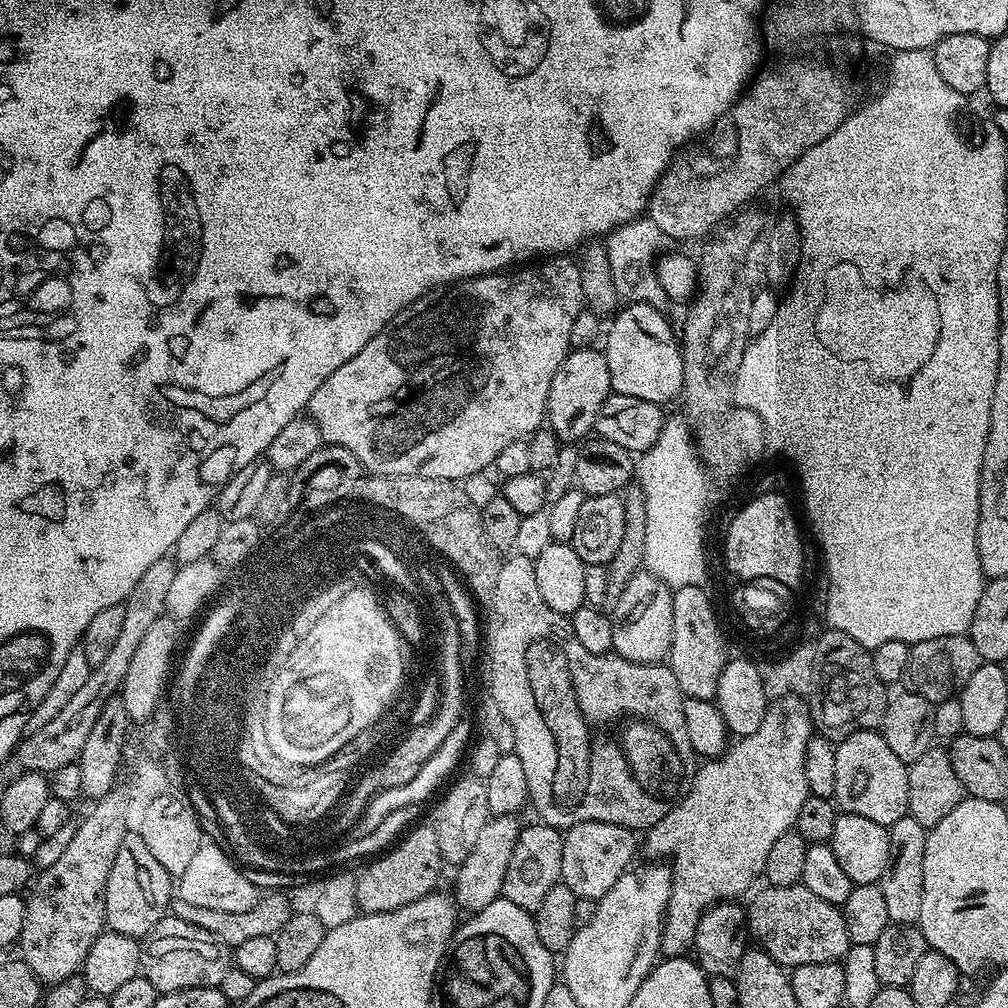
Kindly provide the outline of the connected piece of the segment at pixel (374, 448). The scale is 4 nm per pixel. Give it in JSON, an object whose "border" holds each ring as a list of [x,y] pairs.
{"border":[[[568,254],[544,258],[519,270],[491,272],[489,276],[476,276],[472,280],[458,280],[445,284],[442,288],[434,288],[399,312],[377,336],[370,338],[370,342],[362,346],[362,350],[358,350],[358,354],[354,354],[354,358],[350,358],[350,362],[338,366],[338,370],[334,370],[334,374],[330,374],[330,378],[326,378],[326,382],[322,382],[318,390],[314,390],[306,409],[307,415],[311,416],[318,426],[321,441],[325,445],[337,444],[350,450],[350,454],[358,458],[365,473],[374,476],[419,474],[426,478],[442,478],[457,482],[479,477],[483,473],[480,472],[483,468],[491,469],[495,465],[498,453],[507,444],[515,440],[528,440],[532,433],[545,423],[550,382],[554,382],[558,366],[562,366],[569,354],[570,329],[574,327],[574,318],[578,318],[583,304],[580,266]]]}

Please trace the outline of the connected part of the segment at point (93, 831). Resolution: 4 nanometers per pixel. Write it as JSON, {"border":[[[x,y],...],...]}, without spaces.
{"border":[[[113,790],[93,804],[96,805],[89,810],[88,817],[76,824],[74,838],[70,838],[70,846],[66,846],[62,858],[35,877],[26,896],[26,922],[22,922],[19,955],[44,986],[77,975],[84,967],[90,946],[94,946],[94,938],[106,928],[106,878],[110,878],[110,866],[118,858],[122,838],[130,832],[130,802],[120,790]]]}

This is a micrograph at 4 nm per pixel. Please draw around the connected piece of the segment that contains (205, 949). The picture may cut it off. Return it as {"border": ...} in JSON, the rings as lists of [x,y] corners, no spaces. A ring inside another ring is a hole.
{"border":[[[166,914],[142,937],[140,945],[140,970],[150,982],[154,982],[157,993],[177,992],[191,988],[218,988],[233,967],[234,956],[228,945],[218,942],[214,934],[206,934],[182,918]]]}

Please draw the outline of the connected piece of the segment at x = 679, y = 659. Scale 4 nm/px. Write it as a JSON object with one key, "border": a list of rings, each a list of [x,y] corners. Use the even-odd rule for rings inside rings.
{"border":[[[682,586],[672,594],[674,634],[666,663],[674,678],[678,678],[680,691],[689,700],[712,700],[718,690],[718,678],[730,659],[730,653],[724,649],[724,632],[716,621],[712,600],[706,593],[698,586]]]}

